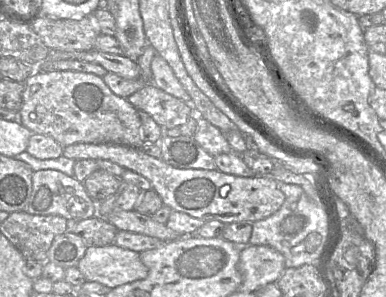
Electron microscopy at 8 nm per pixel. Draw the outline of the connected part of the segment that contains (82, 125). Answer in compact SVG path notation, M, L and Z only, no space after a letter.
M75 71L40 72L32 73L24 85L19 114L31 133L50 136L62 147L76 143L143 146L138 110L115 95L101 77Z

